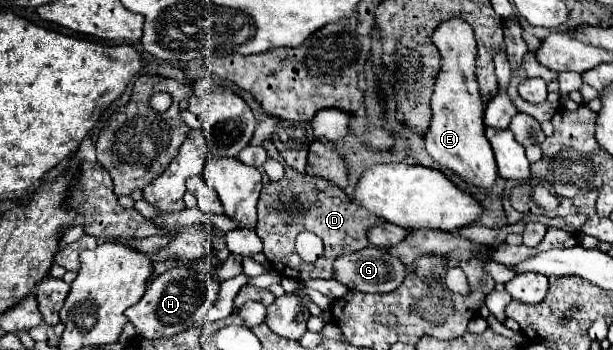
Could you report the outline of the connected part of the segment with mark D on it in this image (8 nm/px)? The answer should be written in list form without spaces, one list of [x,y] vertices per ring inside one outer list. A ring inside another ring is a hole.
[[[289,166],[285,168],[285,176],[281,180],[269,182],[261,190],[257,212],[259,212],[257,236],[263,242],[263,254],[269,258],[271,266],[281,276],[295,278],[295,280],[331,278],[333,276],[333,258],[343,252],[355,252],[355,250],[365,248],[369,244],[365,238],[367,228],[381,222],[375,214],[367,212],[359,204],[353,204],[353,200],[349,200],[345,196],[345,192],[339,190],[335,184],[331,184],[323,178],[299,174],[299,172],[291,170]],[[291,206],[309,206],[309,208],[293,210]],[[301,230],[315,232],[325,244],[325,252],[315,264],[303,264],[295,252],[295,236]]]

